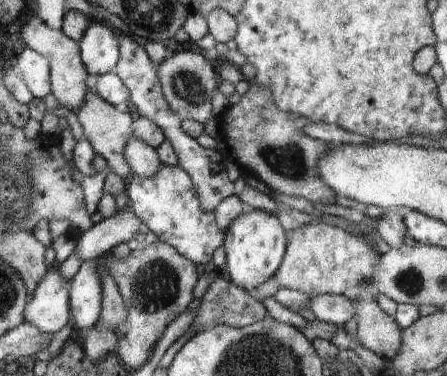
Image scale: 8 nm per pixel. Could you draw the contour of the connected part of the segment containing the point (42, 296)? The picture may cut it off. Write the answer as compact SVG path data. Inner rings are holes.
M54 266L48 270L24 309L25 322L37 326L40 332L47 335L54 335L71 320L71 280L64 279L59 269Z

